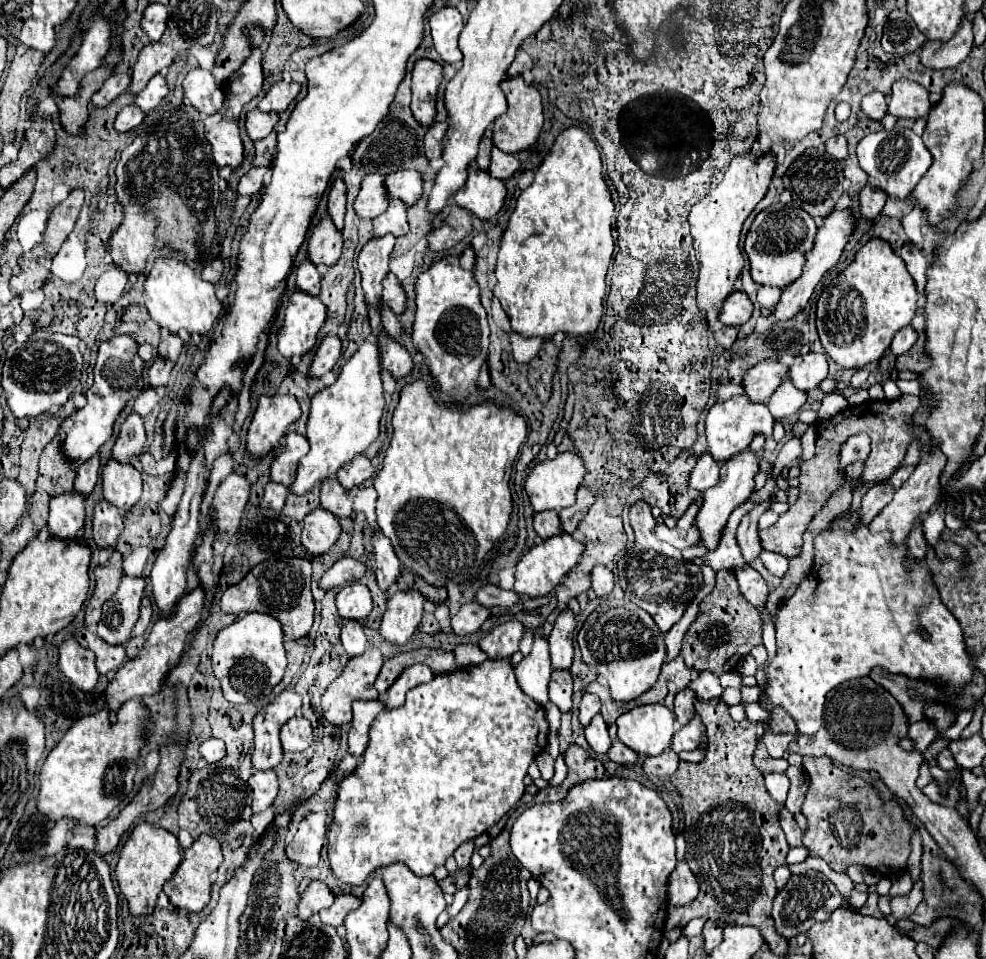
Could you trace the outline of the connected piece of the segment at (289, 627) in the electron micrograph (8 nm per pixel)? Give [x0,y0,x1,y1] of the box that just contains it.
[220,558,314,640]

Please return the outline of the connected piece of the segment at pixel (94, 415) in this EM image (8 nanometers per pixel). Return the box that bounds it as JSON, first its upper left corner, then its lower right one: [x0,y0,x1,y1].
[58,336,144,464]

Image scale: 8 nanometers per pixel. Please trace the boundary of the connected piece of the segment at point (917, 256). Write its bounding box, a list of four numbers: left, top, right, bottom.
[900,246,928,294]

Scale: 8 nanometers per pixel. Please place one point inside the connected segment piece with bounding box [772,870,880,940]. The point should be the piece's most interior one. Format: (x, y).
(810, 897)

